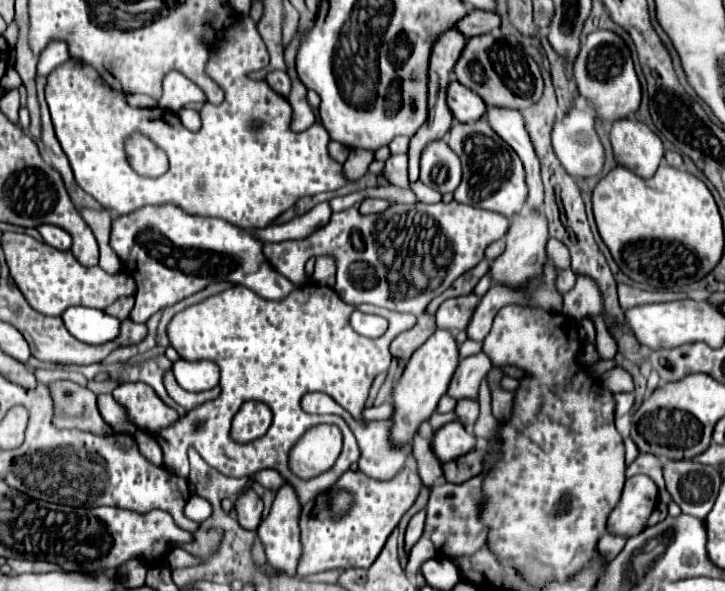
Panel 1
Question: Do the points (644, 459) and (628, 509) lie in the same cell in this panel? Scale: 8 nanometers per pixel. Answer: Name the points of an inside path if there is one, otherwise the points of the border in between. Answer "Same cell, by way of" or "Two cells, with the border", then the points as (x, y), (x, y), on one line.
Two cells, with the border (628, 479), (636, 475), (647, 475), (649, 478), (651, 478), (651, 480), (653, 480), (653, 482), (655, 482), (655, 484), (658, 486), (658, 489)

